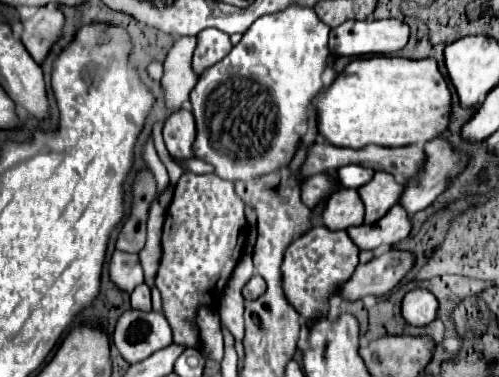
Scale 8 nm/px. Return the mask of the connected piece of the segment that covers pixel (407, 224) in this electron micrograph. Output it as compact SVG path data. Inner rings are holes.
M395 204L375 224L361 224L361 226L347 228L347 234L359 246L359 250L375 250L381 244L393 246L405 240L409 232L411 232L411 218L399 204Z

